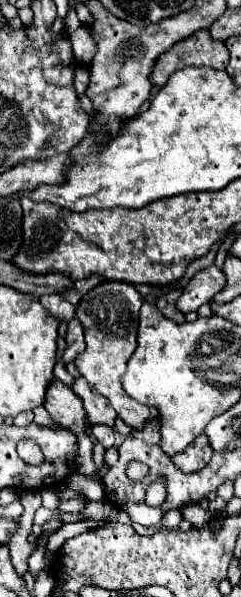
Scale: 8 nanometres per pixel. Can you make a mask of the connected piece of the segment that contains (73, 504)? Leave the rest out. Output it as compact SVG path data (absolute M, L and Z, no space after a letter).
M74 497L74 499L68 499L68 501L60 503L60 505L58 505L58 513L62 513L62 515L66 515L66 513L80 513L86 505L88 505L86 499Z

